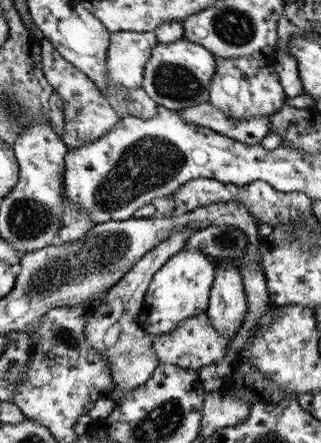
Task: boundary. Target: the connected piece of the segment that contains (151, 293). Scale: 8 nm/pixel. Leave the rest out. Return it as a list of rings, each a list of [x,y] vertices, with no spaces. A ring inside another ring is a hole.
[[[181,250],[153,275],[138,315],[138,325],[148,334],[171,333],[184,319],[206,311],[216,273],[216,261],[201,251]]]

